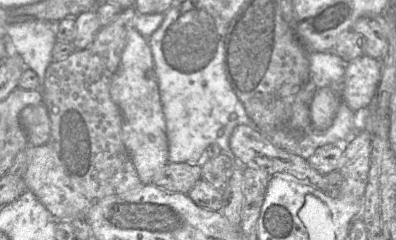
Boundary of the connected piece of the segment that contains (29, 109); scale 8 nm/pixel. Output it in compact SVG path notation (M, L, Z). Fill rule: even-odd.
M43 102L25 107L19 118L30 146L47 144L51 134L51 123L48 109Z

